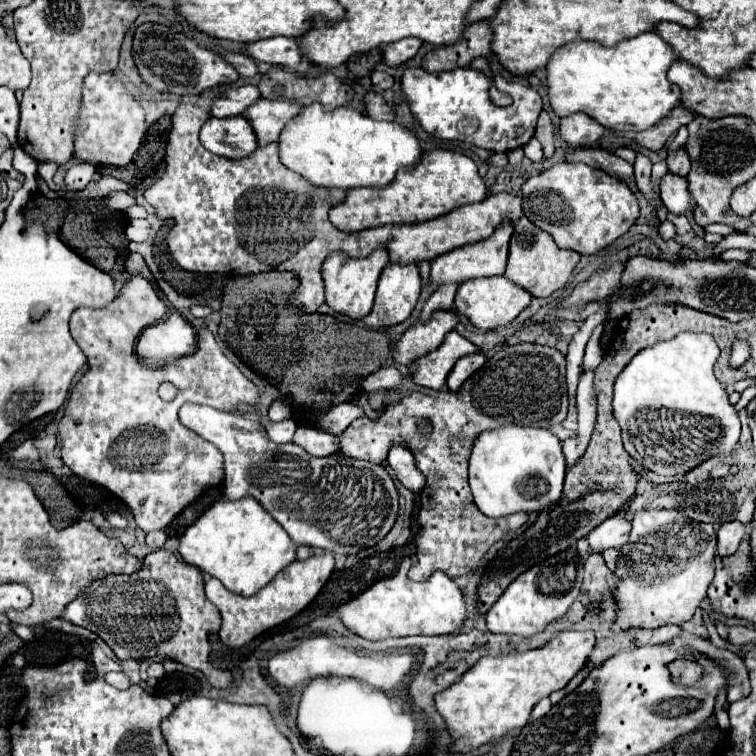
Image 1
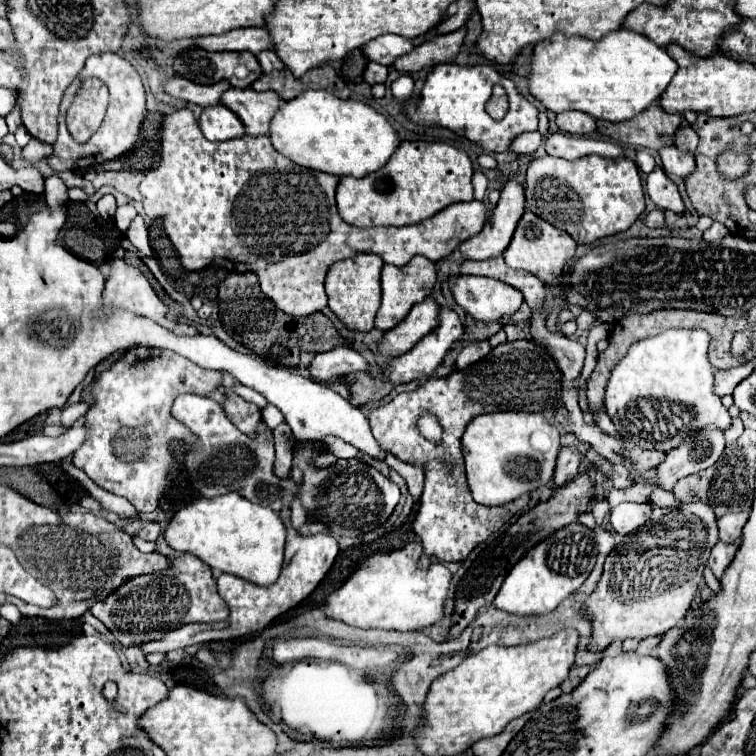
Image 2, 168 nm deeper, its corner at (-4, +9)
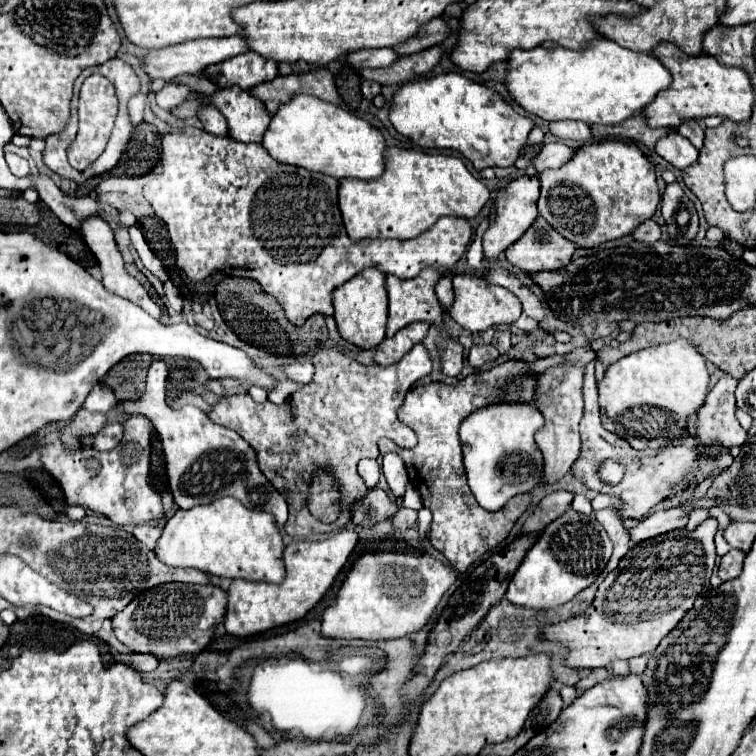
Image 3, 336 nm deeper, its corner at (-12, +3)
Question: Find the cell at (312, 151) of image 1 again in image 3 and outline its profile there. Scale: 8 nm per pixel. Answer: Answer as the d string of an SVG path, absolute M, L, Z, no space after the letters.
M296 95L296 99L290 99L288 105L280 107L264 133L262 145L276 161L318 171L336 179L376 179L384 173L386 163L386 143L380 129L314 95Z

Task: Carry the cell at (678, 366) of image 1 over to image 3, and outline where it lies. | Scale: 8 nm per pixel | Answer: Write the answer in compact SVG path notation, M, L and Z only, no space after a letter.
M680 337L670 343L640 349L636 353L622 357L618 363L610 365L606 369L604 379L598 383L602 425L604 429L626 439L634 449L648 449L648 447L660 449L666 443L672 443L684 435L690 415L694 415L704 405L708 385L710 385L710 373L706 367L706 359L704 355L700 355L698 347L688 343L686 339Z

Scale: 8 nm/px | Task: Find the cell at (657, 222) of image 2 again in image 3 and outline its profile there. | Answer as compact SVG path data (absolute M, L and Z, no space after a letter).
M652 219L644 221L644 223L632 233L634 239L638 239L638 241L646 241L646 243L654 243L654 241L658 241L660 235L662 235L662 229L660 229L660 225L658 225L656 221L652 221Z

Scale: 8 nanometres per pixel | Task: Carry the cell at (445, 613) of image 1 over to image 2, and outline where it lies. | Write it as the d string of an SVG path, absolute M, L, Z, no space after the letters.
M414 541L404 549L374 553L362 559L346 583L328 595L326 615L358 629L416 631L434 625L444 615L442 605L446 601L452 573L442 563L432 563L428 569L420 569L420 555L422 545Z

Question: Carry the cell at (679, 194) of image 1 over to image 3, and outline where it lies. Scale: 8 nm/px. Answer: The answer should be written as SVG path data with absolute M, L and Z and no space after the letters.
M676 131L666 135L666 139L660 139L660 143L656 143L656 153L680 171L698 161L698 149L692 147L692 143L688 143L688 139L684 139Z

